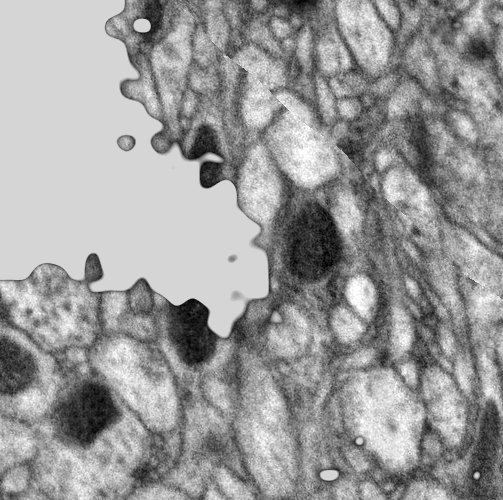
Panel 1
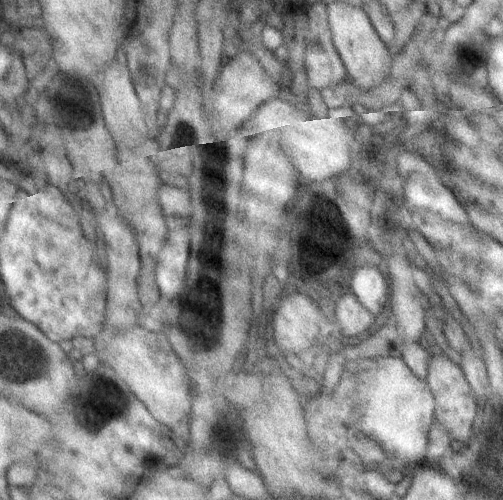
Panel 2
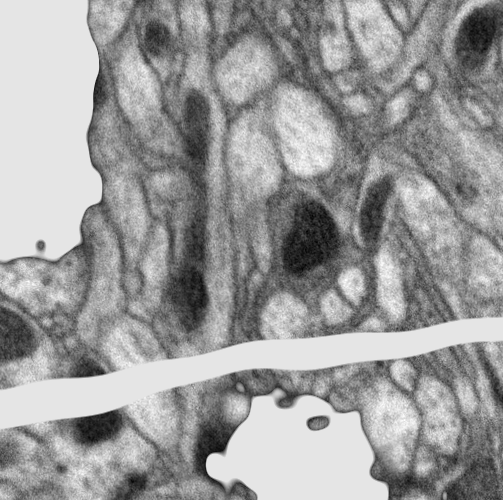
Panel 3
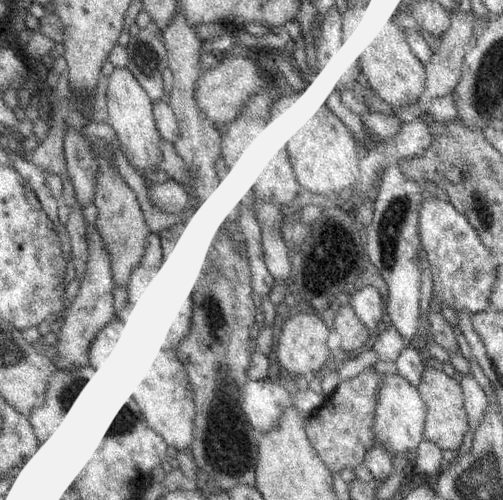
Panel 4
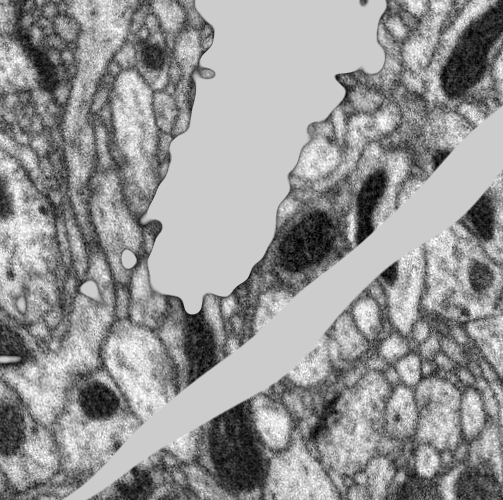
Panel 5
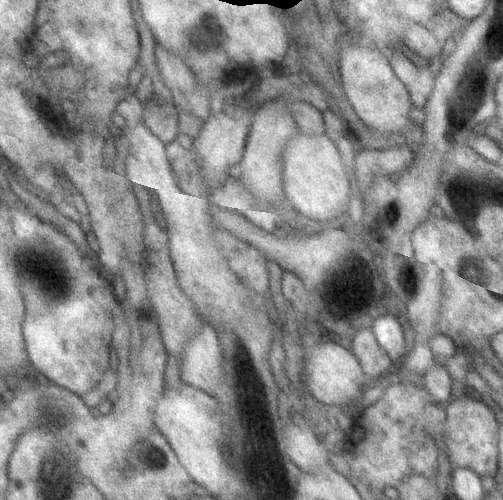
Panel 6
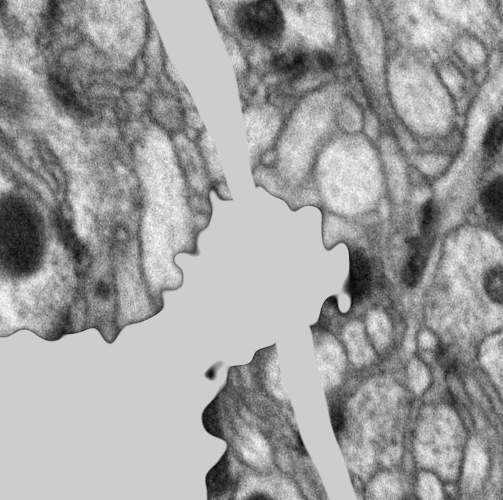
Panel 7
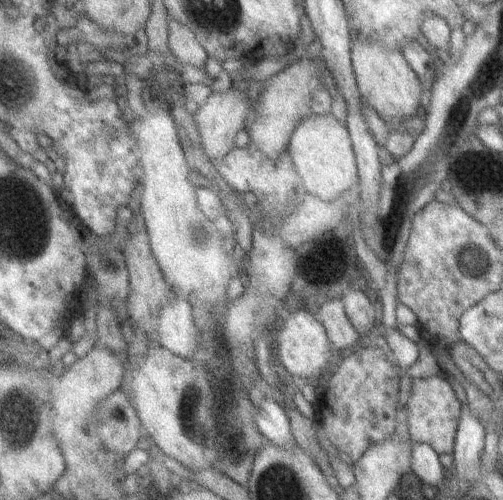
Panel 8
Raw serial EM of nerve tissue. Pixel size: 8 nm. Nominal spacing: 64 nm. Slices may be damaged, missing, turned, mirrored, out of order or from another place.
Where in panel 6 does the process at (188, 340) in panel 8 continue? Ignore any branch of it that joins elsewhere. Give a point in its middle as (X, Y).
(204, 365)

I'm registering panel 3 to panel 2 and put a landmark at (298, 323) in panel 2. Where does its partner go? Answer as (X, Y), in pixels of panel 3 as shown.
(281, 315)

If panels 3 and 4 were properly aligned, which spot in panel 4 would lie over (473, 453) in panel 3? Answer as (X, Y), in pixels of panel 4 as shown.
(476, 446)

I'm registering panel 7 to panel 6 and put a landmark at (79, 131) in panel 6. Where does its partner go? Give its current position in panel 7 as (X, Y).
(86, 113)

